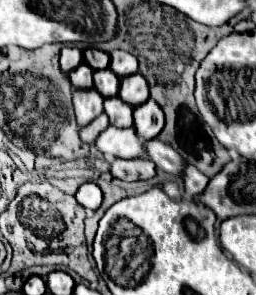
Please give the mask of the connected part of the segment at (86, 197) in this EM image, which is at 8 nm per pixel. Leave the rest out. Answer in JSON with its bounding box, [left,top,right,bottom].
[75,182,103,210]

